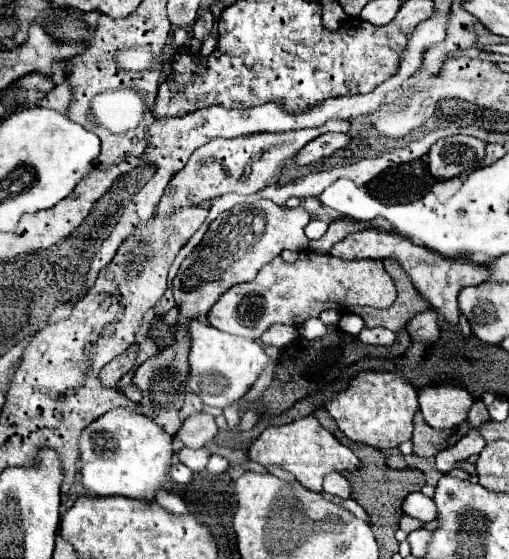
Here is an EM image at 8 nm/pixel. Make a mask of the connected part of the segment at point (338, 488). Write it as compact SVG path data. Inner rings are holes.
M330 473L326 479L324 479L324 491L326 493L332 493L332 495L338 495L342 499L348 499L350 495L350 487L348 487L348 481L344 475L340 473Z

